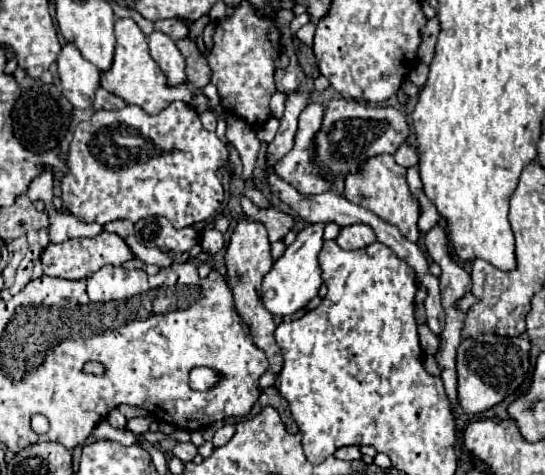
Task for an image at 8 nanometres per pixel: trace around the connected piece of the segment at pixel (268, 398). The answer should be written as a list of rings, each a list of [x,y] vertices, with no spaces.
[[[271,386],[271,388],[265,388],[263,392],[261,392],[261,396],[259,396],[259,400],[255,402],[255,406],[251,408],[251,412],[247,414],[247,418],[255,418],[265,406],[273,406],[277,412],[279,412],[279,416],[281,416],[281,420],[283,420],[283,424],[285,424],[285,428],[291,432],[291,434],[295,434],[297,432],[297,424],[293,422],[293,418],[291,418],[291,412],[289,412],[289,404],[285,402],[285,398],[279,394],[279,390],[275,388],[275,386]]]

